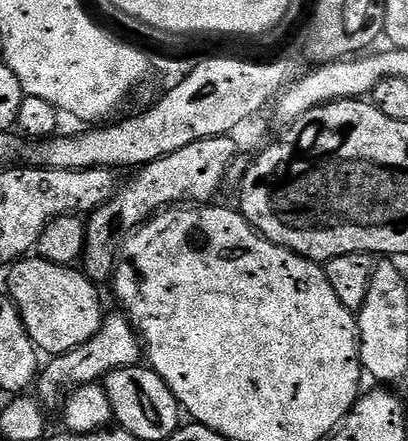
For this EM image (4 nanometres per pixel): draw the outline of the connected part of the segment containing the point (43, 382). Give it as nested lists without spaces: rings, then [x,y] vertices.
[[[108,314],[105,315],[104,323],[100,326],[100,332],[94,334],[94,338],[90,338],[90,342],[86,342],[69,352],[64,352],[60,356],[51,357],[39,369],[38,379],[34,384],[34,392],[45,409],[59,409],[68,399],[69,392],[82,387],[83,384],[95,384],[103,381],[108,373],[119,368],[139,365],[141,360],[142,341],[137,329],[132,327],[127,316]]]

